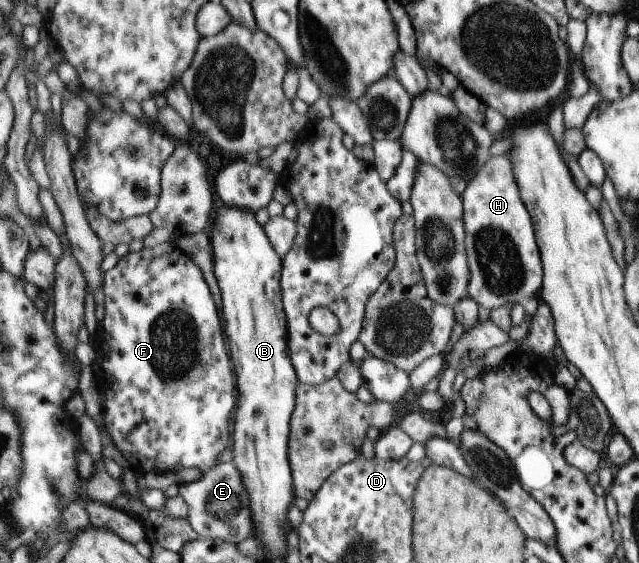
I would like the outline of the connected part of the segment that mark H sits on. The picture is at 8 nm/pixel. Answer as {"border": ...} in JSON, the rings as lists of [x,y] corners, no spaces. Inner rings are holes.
{"border":[[[508,154],[492,156],[475,179],[468,182],[466,190],[461,194],[464,211],[466,212],[466,248],[471,268],[470,295],[483,308],[490,311],[501,307],[510,308],[513,304],[521,306],[533,295],[539,294],[543,287],[544,275],[542,253],[539,253],[534,219],[530,210],[523,203],[518,176],[515,175],[515,166]]]}

